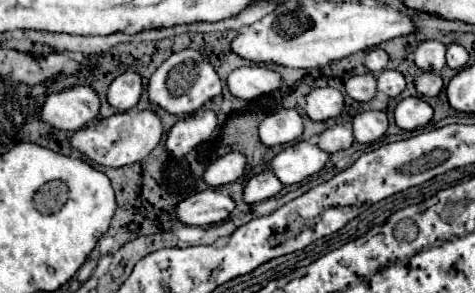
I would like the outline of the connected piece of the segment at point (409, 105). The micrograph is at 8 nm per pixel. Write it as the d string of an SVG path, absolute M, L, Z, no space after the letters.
M405 97L395 107L395 123L405 131L425 127L433 119L433 107L423 97Z

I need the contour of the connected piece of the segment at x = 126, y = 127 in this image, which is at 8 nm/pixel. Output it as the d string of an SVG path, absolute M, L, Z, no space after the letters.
M129 109L115 113L109 119L93 121L91 125L79 129L71 139L71 145L99 165L123 167L147 157L159 145L161 137L163 137L163 123L155 111Z

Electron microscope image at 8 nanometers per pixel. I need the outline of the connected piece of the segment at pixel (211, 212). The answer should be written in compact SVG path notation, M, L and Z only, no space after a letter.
M207 189L207 191L195 193L189 199L183 199L177 205L177 215L185 225L205 227L205 225L225 221L233 209L235 209L235 201L229 195L217 189Z

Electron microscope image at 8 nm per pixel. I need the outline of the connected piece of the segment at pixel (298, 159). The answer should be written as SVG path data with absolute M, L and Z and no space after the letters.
M301 141L275 155L275 159L271 161L271 169L283 185L293 185L319 173L329 161L329 157L331 155L319 149L319 145Z

